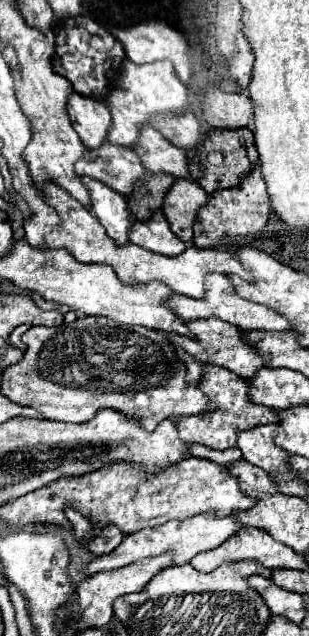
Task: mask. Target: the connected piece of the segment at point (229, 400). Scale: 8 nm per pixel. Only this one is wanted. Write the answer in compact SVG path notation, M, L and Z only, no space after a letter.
M214 368L214 372L210 372L210 376L206 376L206 380L202 380L200 390L206 396L210 396L210 412L204 412L198 416L188 416L186 420L178 420L178 432L180 432L182 440L186 440L186 442L204 444L214 450L226 450L226 448L236 446L238 432L280 422L276 410L262 406L262 404L254 404L248 398L246 380L238 380L238 376L234 376L232 372L222 372L220 368Z

